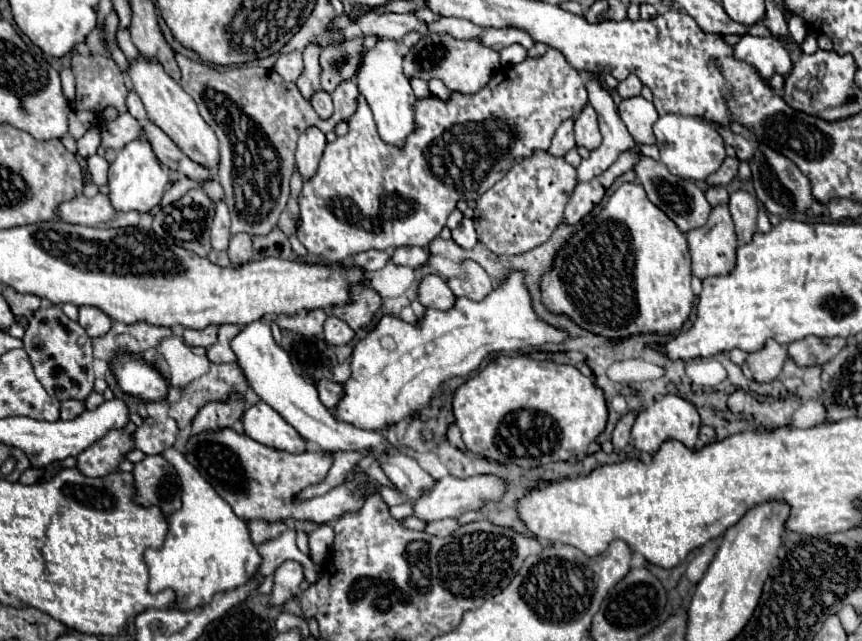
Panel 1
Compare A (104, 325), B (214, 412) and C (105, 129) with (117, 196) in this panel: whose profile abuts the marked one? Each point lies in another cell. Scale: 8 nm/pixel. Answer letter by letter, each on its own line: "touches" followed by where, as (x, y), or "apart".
A: apart
B: apart
C: touches (128, 143)

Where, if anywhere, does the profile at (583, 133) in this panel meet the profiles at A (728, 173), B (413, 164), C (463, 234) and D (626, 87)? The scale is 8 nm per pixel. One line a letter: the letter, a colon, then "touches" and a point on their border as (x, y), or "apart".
A: apart
B: touches (580, 111)
C: apart
D: apart

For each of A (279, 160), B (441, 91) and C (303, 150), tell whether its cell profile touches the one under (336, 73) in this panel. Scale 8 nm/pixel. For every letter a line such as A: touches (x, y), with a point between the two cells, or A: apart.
A: touches (344, 81)
B: apart
C: apart

